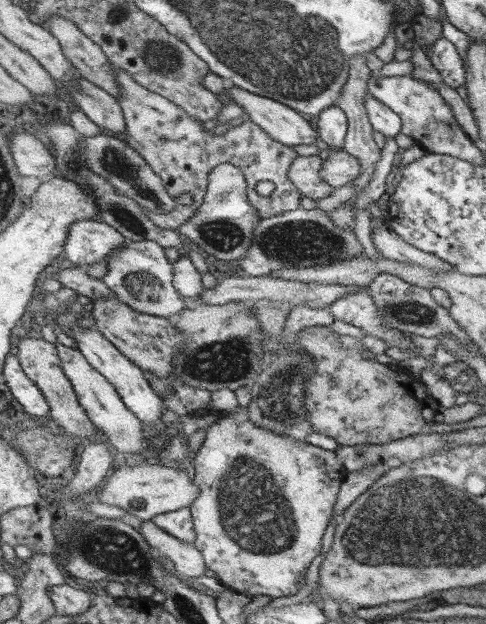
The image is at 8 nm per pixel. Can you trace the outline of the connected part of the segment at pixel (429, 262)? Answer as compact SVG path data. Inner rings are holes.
M386 217L378 221L374 233L371 234L371 240L379 254L382 254L385 258L403 262L403 264L421 265L437 272L456 270L456 267L451 263L408 244L387 224Z

